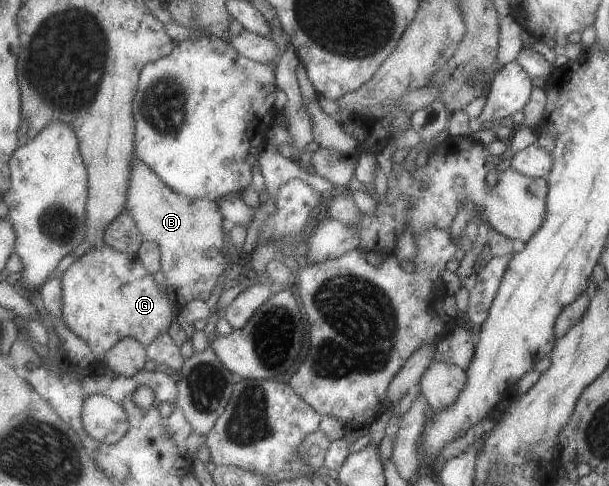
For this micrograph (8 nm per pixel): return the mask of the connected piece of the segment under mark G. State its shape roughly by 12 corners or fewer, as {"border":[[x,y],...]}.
{"border":[[110,244],[62,276],[66,325],[99,359],[178,317],[138,254]]}

